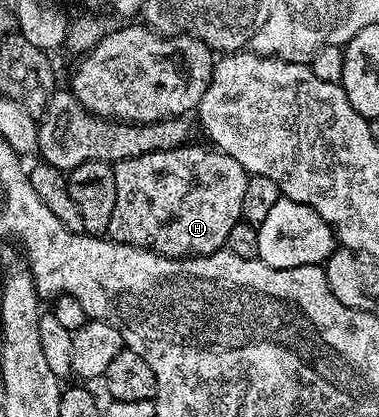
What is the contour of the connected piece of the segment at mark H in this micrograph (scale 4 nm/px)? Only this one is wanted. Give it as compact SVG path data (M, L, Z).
M211 145L175 146L172 150L150 152L114 166L114 216L110 216L107 237L113 242L153 250L167 258L207 256L228 245L230 228L241 222L242 196L250 177L247 170L230 156Z

